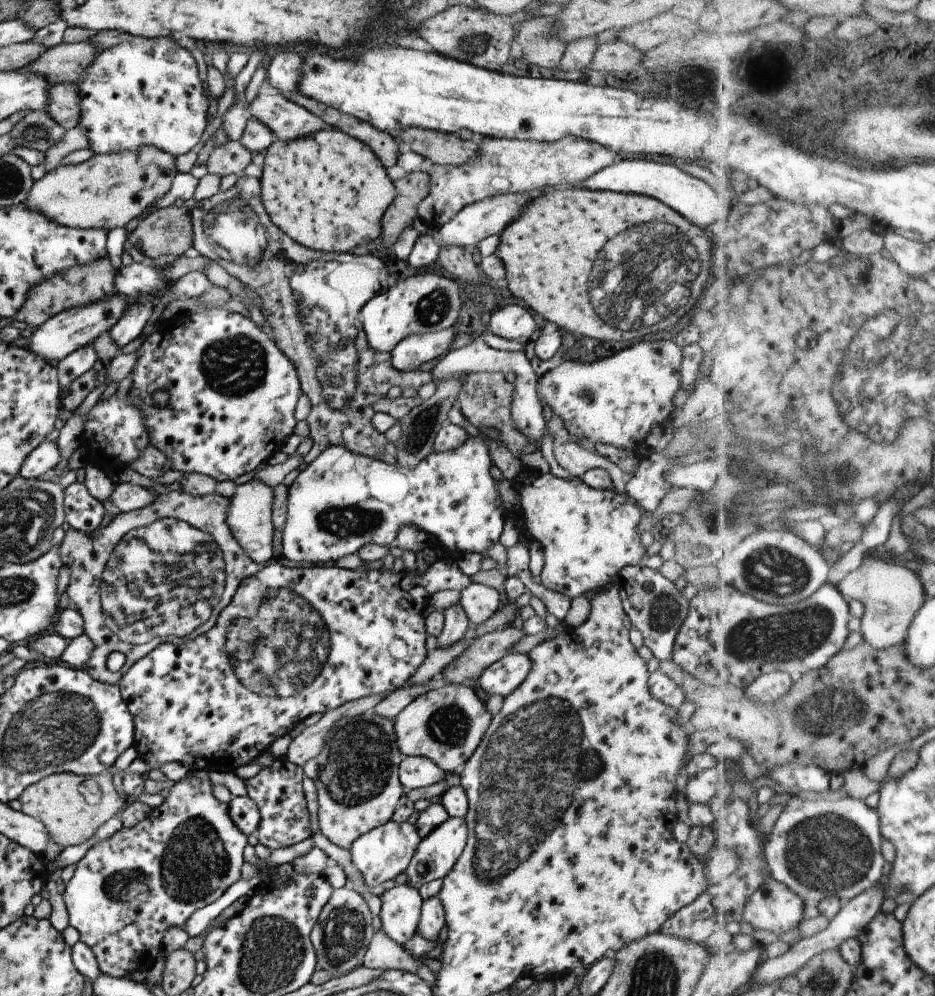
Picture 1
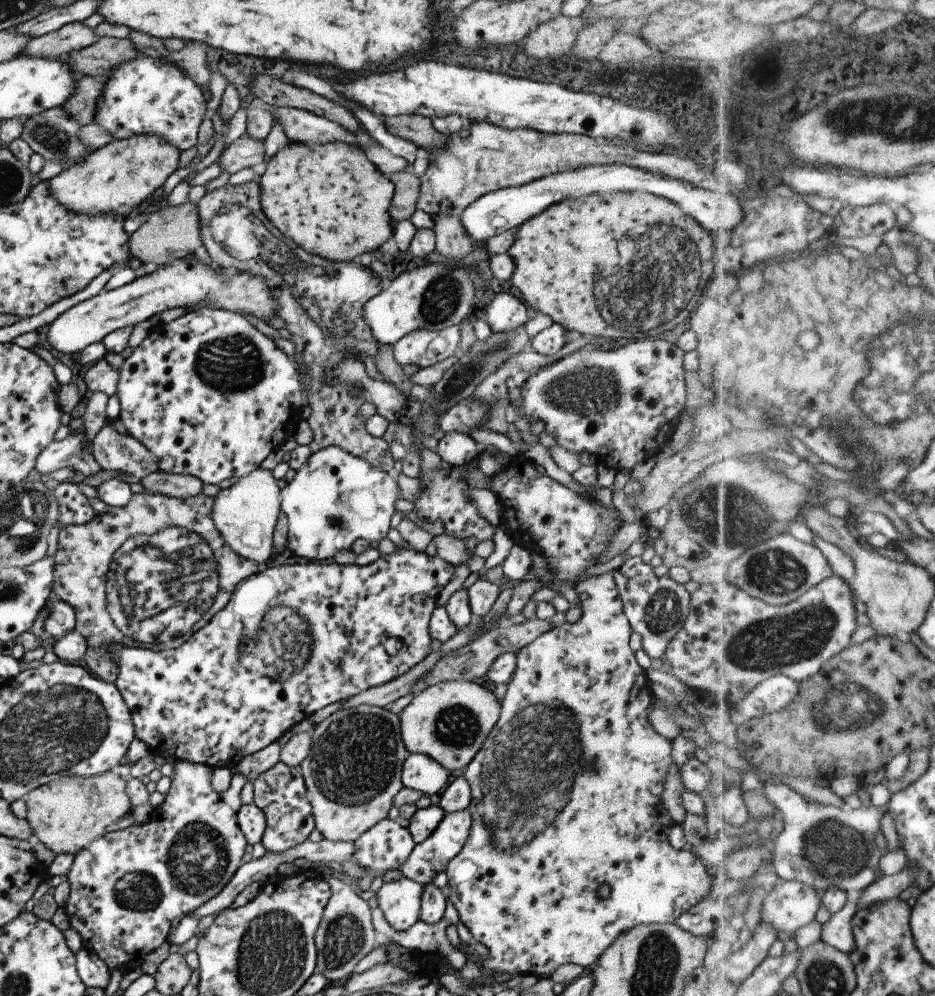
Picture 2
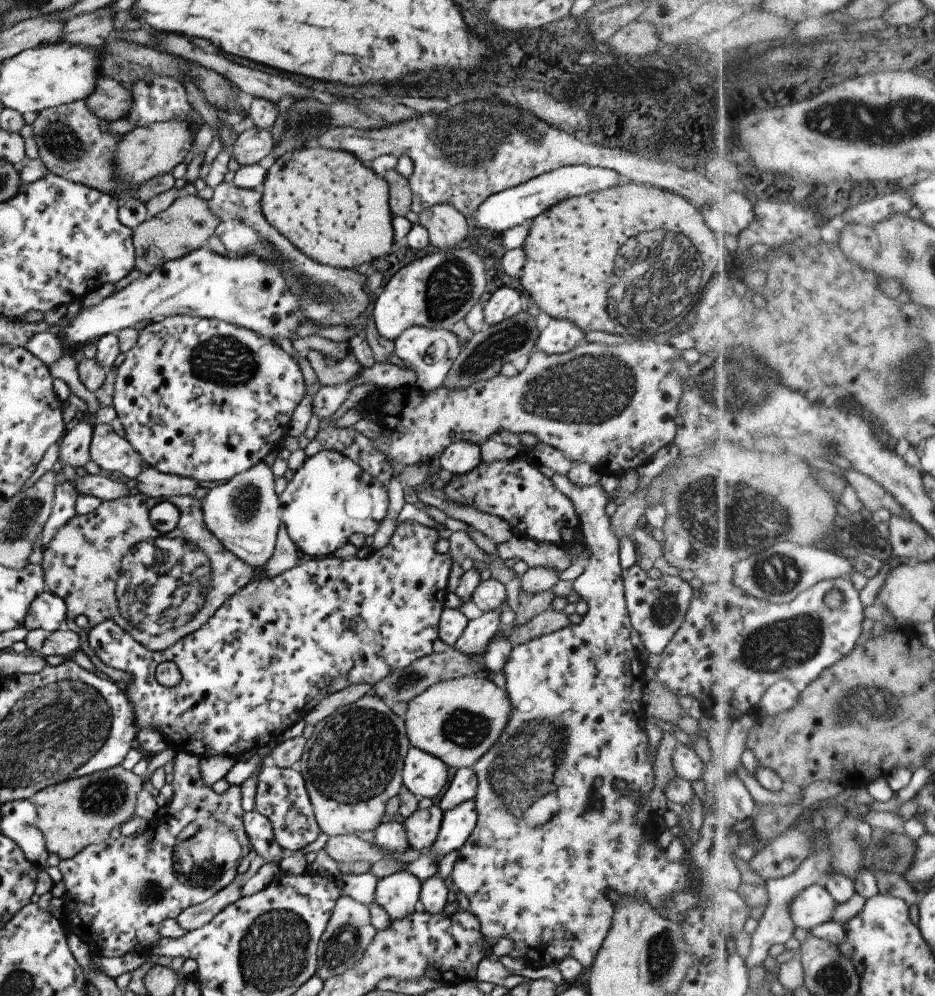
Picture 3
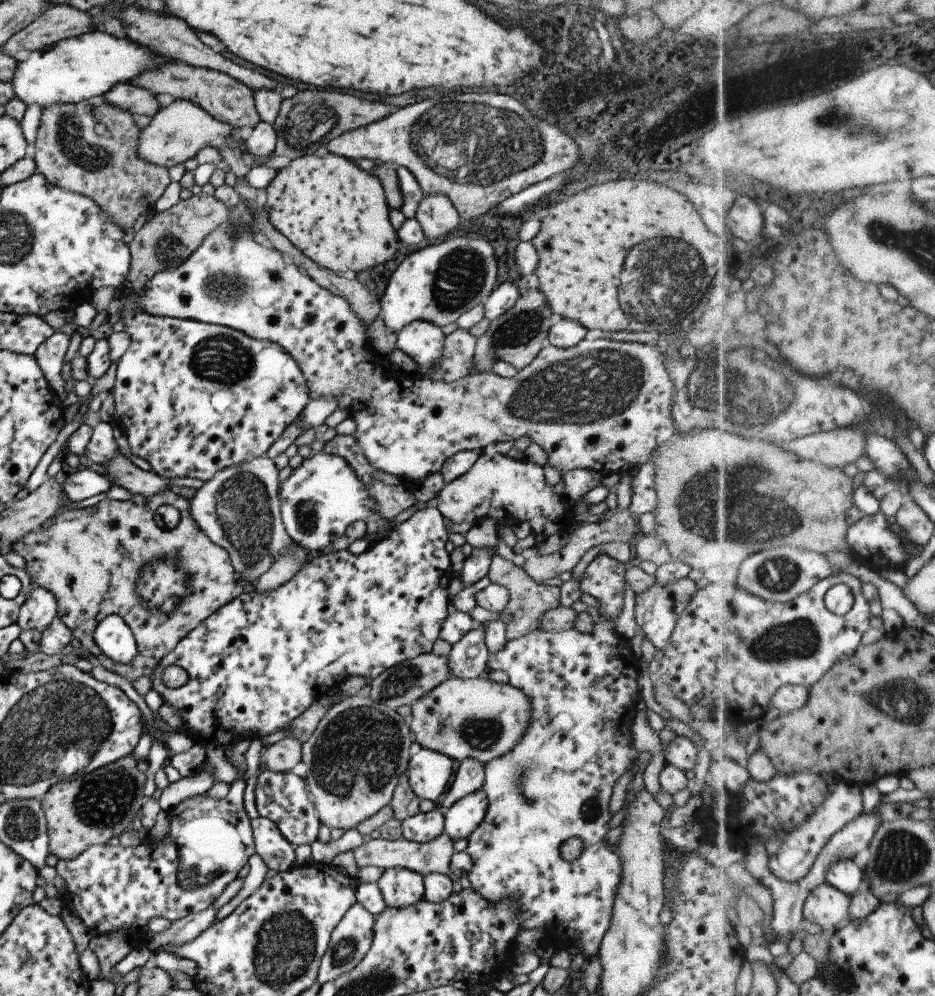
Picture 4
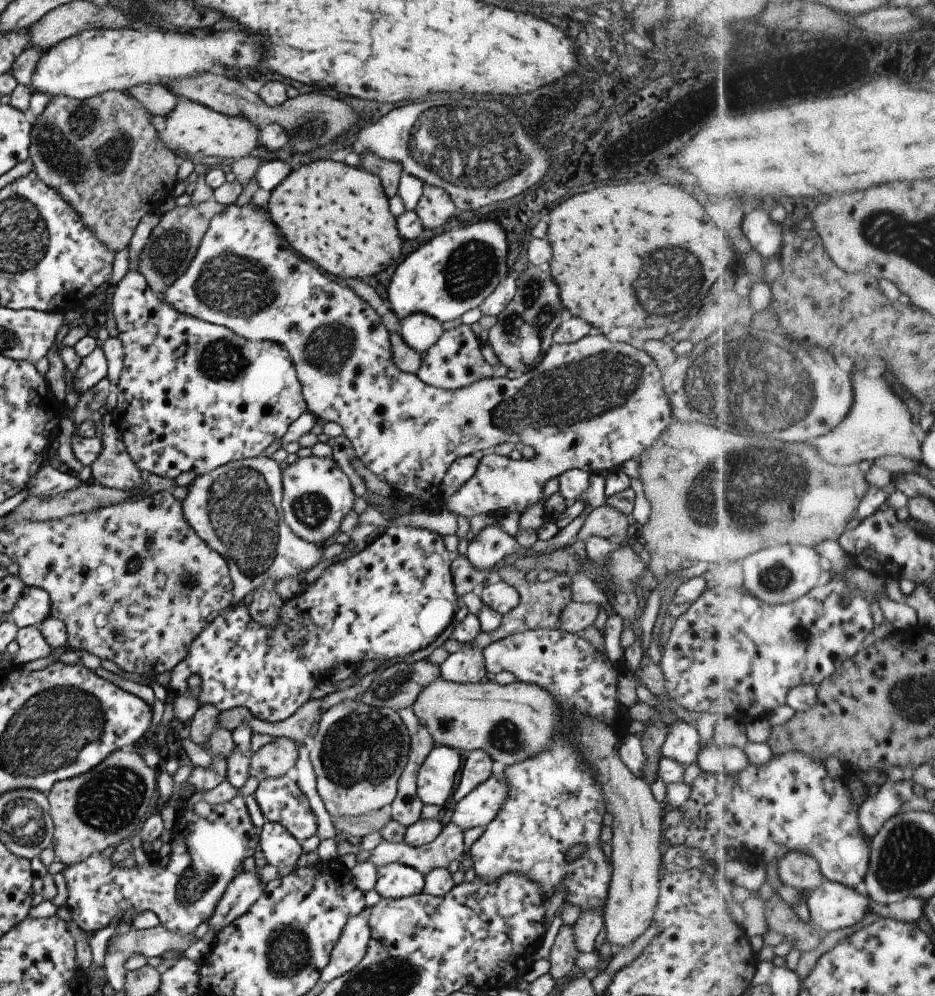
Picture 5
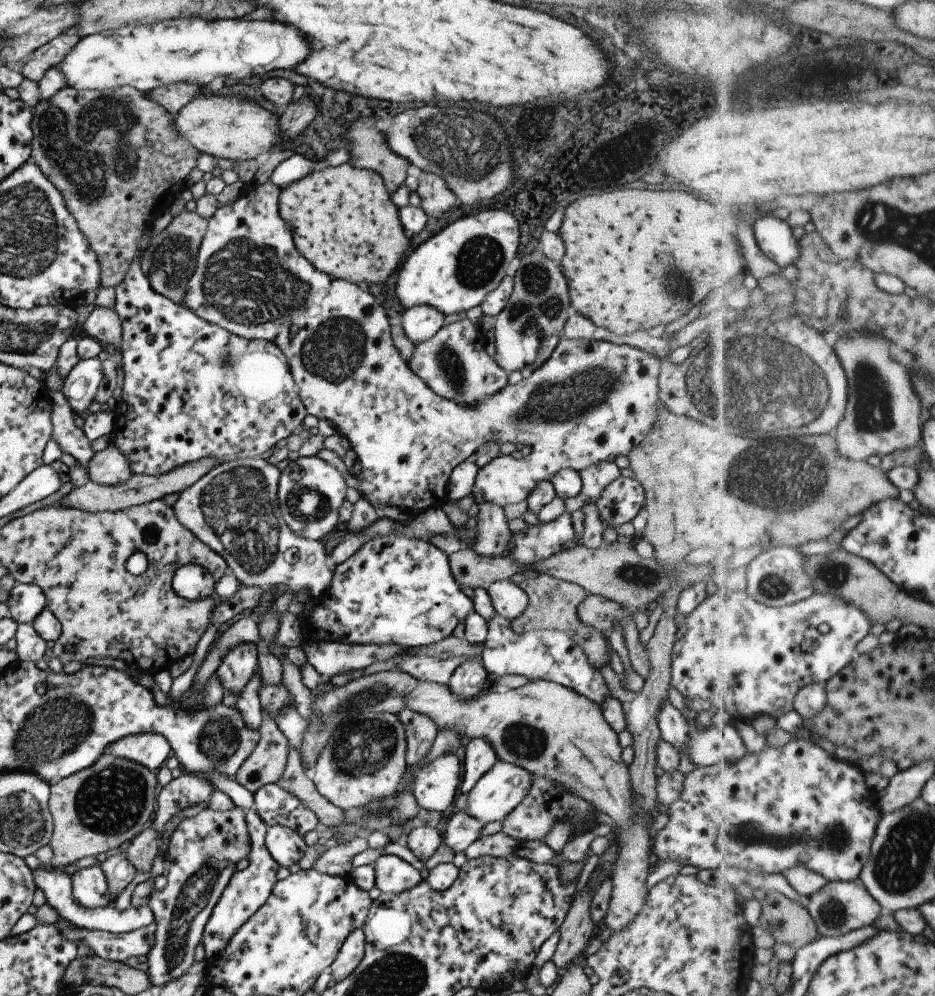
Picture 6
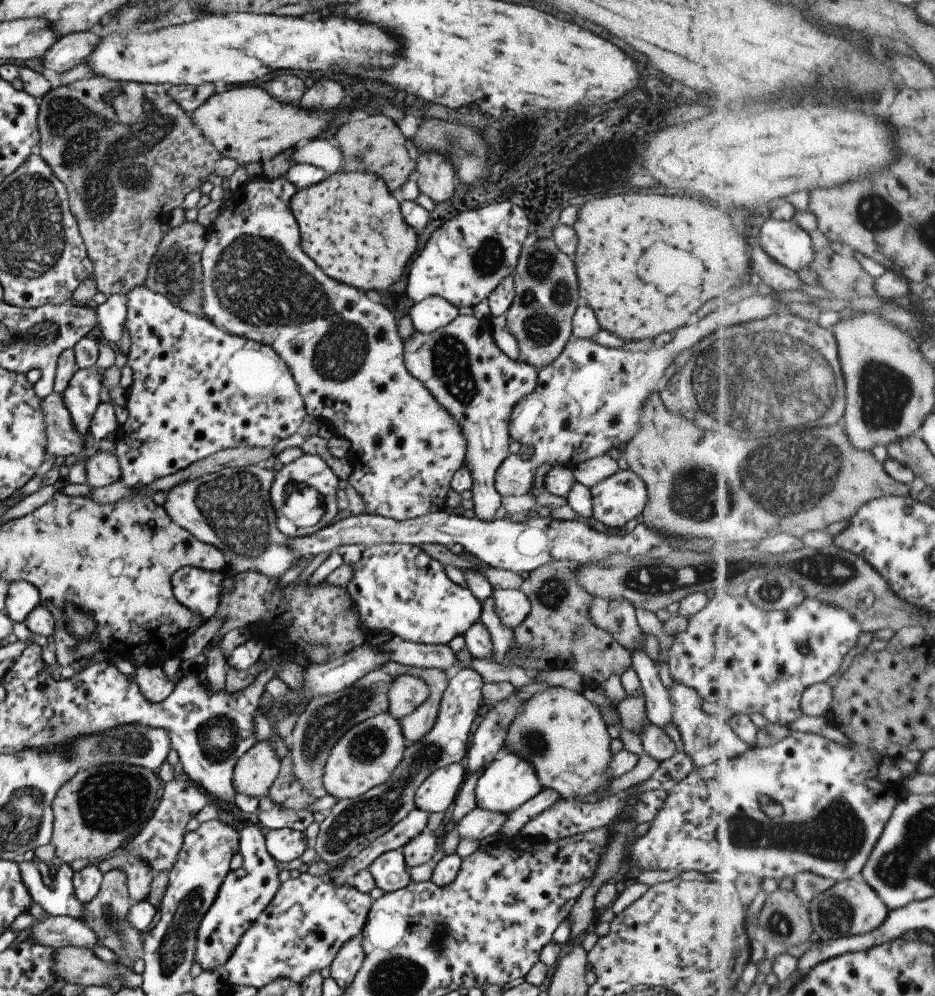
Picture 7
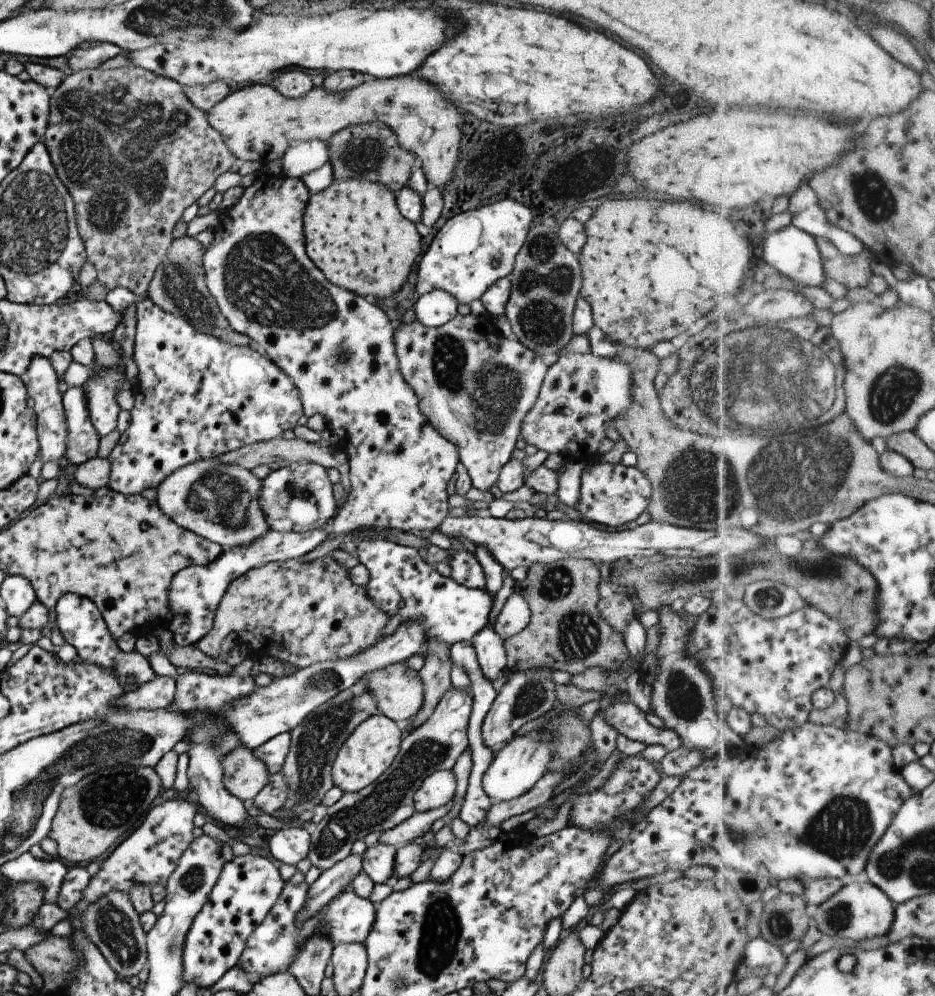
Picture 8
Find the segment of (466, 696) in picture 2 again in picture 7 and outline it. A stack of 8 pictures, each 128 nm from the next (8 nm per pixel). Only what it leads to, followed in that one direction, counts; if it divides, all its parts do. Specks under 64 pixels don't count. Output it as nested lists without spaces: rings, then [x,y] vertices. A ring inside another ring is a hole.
[[[398,675],[389,685],[386,697],[387,712],[399,720],[413,712],[428,697],[428,686],[418,677]],[[550,687],[545,692],[528,696],[507,729],[504,743],[509,751],[528,760],[533,766],[543,789],[553,788],[559,797],[572,800],[579,796],[604,791],[611,781],[604,778],[609,759],[609,736],[607,726],[599,715],[598,708],[580,693],[561,687]]]

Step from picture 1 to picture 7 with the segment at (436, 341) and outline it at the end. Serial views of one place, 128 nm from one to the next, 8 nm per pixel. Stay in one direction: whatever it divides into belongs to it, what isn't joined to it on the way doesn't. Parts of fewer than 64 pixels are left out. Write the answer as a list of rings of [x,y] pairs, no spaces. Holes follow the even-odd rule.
[[[431,295],[409,307],[407,315],[415,331],[428,333],[453,320],[457,309],[443,297]]]

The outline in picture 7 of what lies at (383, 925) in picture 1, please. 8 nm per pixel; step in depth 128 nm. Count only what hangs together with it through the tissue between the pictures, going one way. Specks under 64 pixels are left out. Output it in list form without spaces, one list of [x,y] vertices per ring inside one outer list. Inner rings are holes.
[[[400,850],[380,854],[366,869],[373,877],[375,887],[381,888],[385,893],[403,888],[410,882]]]

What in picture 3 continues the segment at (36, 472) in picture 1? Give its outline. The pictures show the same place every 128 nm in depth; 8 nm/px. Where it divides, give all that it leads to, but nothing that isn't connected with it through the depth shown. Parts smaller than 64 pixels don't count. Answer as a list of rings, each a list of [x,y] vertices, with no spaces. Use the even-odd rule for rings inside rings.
[[[79,422],[63,432],[59,442],[58,459],[62,465],[69,464],[74,469],[83,466],[90,456],[88,453],[92,426]]]

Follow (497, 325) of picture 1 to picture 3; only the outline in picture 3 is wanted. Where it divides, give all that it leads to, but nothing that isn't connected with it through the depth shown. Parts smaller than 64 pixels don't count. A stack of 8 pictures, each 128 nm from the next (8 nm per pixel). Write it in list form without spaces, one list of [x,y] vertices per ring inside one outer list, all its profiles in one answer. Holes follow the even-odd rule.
[[[501,286],[483,303],[482,313],[485,324],[494,325],[521,310],[523,307],[519,294],[514,289]]]

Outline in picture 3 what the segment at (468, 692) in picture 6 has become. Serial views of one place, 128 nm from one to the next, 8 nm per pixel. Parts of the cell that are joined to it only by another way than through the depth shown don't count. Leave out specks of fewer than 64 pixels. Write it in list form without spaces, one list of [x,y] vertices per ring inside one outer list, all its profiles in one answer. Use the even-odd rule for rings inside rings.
[[[505,602],[499,609],[483,613],[476,619],[468,620],[460,637],[452,644],[454,649],[465,653],[471,659],[477,659],[484,652],[489,639],[501,628],[499,612],[506,608]]]

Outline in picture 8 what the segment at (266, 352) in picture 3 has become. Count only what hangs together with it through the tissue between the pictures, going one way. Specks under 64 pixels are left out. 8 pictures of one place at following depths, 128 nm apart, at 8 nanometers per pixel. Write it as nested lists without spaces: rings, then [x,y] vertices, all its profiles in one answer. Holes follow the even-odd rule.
[[[147,297],[136,303],[134,317],[136,331],[132,358],[138,370],[137,386],[131,389],[134,405],[128,410],[131,416],[129,426],[119,435],[106,457],[109,461],[108,489],[125,496],[139,495],[147,488],[155,490],[168,474],[179,467],[277,438],[285,430],[295,428],[302,414],[298,390],[292,380],[256,346],[225,344],[195,329],[180,316],[163,312]]]

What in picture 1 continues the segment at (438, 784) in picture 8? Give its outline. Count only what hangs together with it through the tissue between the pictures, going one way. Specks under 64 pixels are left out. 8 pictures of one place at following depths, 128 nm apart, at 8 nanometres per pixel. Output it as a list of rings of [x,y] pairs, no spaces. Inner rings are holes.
[[[419,755],[403,757],[398,766],[398,779],[405,789],[438,783],[444,780],[445,775],[432,760]]]

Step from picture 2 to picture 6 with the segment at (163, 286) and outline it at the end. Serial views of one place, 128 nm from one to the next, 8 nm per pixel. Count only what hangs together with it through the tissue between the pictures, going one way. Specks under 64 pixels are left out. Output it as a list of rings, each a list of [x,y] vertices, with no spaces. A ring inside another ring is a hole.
[[[267,180],[260,183],[244,183],[242,192],[231,204],[220,205],[213,215],[206,220],[206,231],[198,246],[198,256],[193,274],[186,282],[183,305],[199,318],[216,324],[231,334],[246,338],[247,340],[261,339],[267,343],[277,345],[286,356],[293,382],[298,386],[298,395],[301,404],[305,407],[306,414],[311,414],[317,419],[329,420],[337,432],[344,436],[349,443],[350,449],[355,453],[359,462],[360,475],[354,476],[358,482],[358,494],[367,499],[377,510],[380,507],[393,506],[407,514],[417,514],[428,508],[440,508],[448,496],[447,479],[450,472],[469,456],[473,456],[477,447],[484,442],[495,441],[497,444],[505,442],[517,442],[526,446],[521,459],[513,459],[510,455],[499,455],[482,466],[474,478],[472,491],[469,496],[477,504],[482,502],[495,503],[502,506],[517,504],[525,501],[525,498],[535,488],[539,480],[549,480],[559,469],[573,469],[578,473],[580,470],[601,461],[613,461],[621,454],[626,455],[631,448],[644,439],[651,430],[654,420],[657,418],[659,408],[663,407],[658,397],[658,372],[659,359],[654,353],[627,345],[615,345],[606,341],[595,339],[566,339],[561,337],[550,354],[550,360],[545,366],[539,366],[531,376],[522,379],[516,385],[507,385],[500,393],[493,394],[485,400],[478,401],[476,405],[458,405],[453,401],[435,394],[416,374],[409,370],[406,361],[399,355],[399,351],[391,342],[389,335],[389,313],[384,307],[377,304],[373,291],[363,291],[355,283],[334,279],[325,273],[319,272],[313,265],[305,260],[304,256],[295,248],[291,229],[286,222],[278,216],[278,196],[281,188]]]

